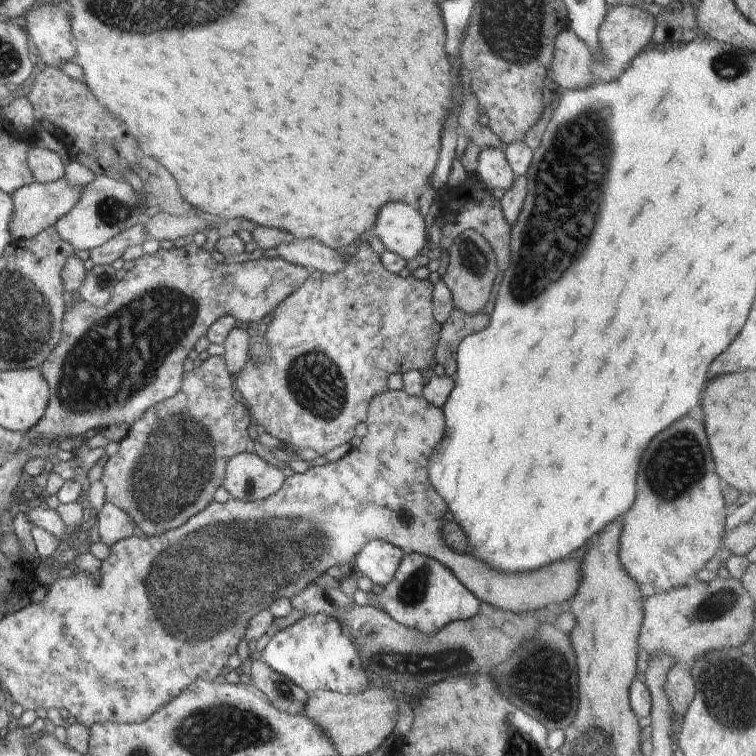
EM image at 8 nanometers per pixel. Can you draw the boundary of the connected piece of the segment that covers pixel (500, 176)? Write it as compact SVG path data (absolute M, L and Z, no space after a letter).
M485 148L478 157L476 174L488 188L510 190L515 181L515 174L501 148Z

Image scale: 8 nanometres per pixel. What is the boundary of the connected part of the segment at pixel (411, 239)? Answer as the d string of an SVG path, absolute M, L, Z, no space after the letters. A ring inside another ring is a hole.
M398 201L386 203L380 208L371 232L378 236L380 242L384 244L386 251L392 251L407 261L416 258L420 254L428 238L424 216L418 212L417 206L411 206Z

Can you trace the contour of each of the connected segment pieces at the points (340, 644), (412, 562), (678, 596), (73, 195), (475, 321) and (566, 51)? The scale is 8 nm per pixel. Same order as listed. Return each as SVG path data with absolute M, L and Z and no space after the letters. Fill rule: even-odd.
M304 615L292 626L273 636L257 656L272 670L292 680L309 695L316 691L357 695L370 687L355 646L338 620L329 615Z
M405 553L392 582L384 587L384 594L378 596L377 606L405 627L434 634L449 622L473 617L479 611L480 601L441 562L420 553Z
M724 573L707 582L691 580L666 592L645 593L644 598L639 646L651 656L664 651L678 664L682 660L694 662L704 653L714 649L739 648L750 638L750 634L753 634L755 602L739 579Z
M58 179L51 183L37 183L33 181L29 185L24 185L16 189L11 197L13 198L14 216L10 223L10 234L13 239L29 239L40 232L45 231L68 211L79 199L79 194L83 194L84 187L71 187L64 179Z
M454 308L450 316L441 324L435 352L436 362L444 367L445 374L453 380L454 370L457 370L458 345L467 336L484 330L488 326L489 318L489 315L482 312L466 314Z
M571 28L561 30L555 38L551 84L557 91L591 85L595 80L591 73L592 58L591 50Z

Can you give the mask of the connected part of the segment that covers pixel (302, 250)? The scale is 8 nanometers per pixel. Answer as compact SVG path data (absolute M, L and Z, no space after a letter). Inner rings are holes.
M295 238L293 243L282 243L276 249L278 257L309 270L336 274L347 265L347 258L340 255L337 249L327 247L314 239Z

